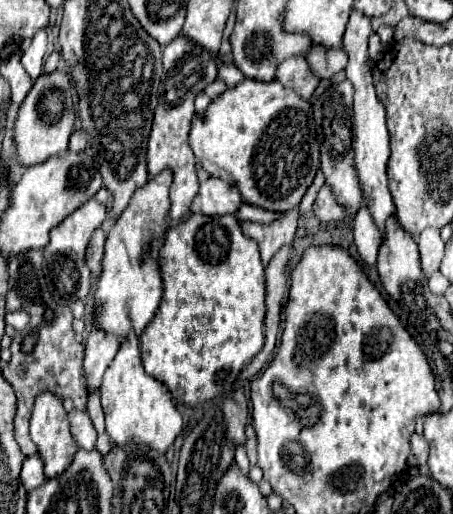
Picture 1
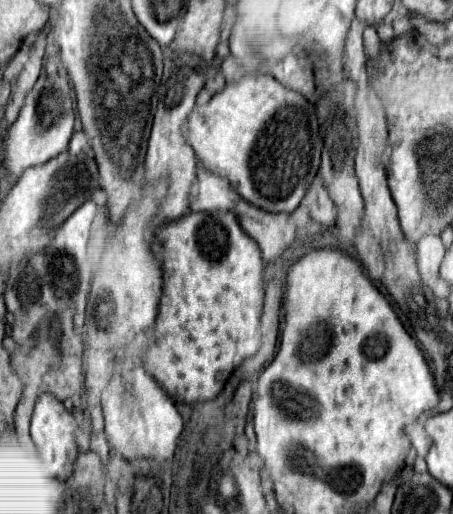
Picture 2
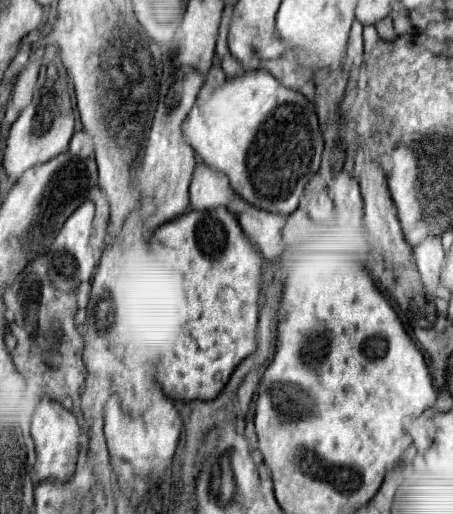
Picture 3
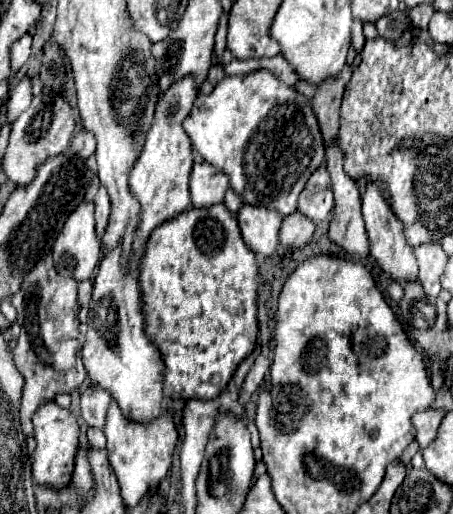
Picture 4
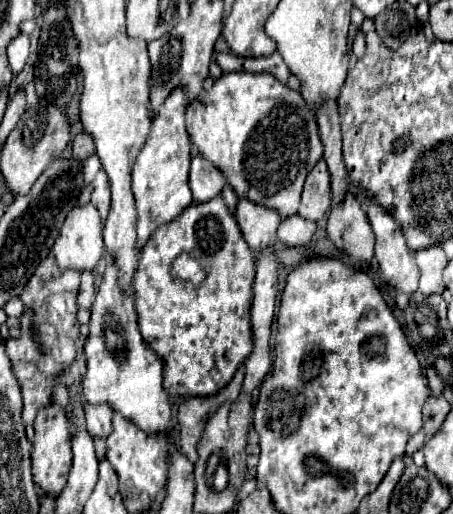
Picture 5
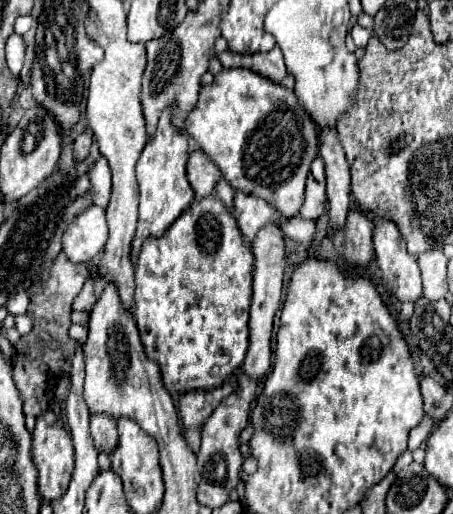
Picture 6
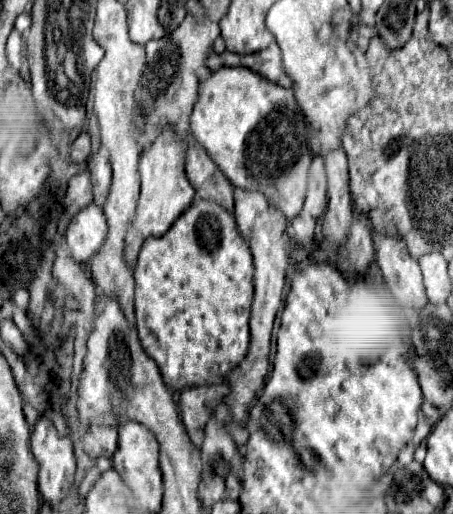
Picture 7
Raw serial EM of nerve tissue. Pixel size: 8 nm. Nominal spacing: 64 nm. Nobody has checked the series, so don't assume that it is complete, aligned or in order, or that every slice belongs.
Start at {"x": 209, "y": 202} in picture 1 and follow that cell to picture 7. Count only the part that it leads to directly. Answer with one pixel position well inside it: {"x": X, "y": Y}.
{"x": 200, "y": 170}

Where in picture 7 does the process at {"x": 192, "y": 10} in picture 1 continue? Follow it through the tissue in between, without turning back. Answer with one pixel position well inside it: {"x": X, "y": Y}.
{"x": 168, "y": 86}

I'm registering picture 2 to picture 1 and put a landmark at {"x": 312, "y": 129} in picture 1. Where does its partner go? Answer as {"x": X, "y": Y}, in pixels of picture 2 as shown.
{"x": 312, "y": 129}

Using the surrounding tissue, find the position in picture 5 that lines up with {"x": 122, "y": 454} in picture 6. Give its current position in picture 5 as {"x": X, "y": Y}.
{"x": 122, "y": 454}

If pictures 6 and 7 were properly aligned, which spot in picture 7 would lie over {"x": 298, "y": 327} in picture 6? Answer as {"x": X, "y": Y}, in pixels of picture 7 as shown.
{"x": 298, "y": 327}

